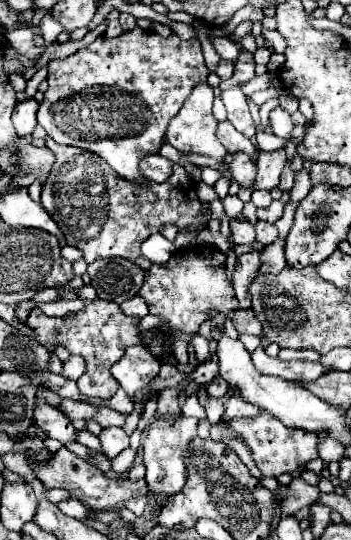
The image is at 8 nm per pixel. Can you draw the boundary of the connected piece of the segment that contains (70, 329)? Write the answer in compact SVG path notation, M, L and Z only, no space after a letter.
M101 298L85 300L85 306L67 318L51 318L43 314L39 308L33 308L27 316L27 326L35 332L37 342L49 348L49 354L55 352L57 346L69 346L71 354L79 354L85 360L85 374L77 380L77 386L83 396L109 400L119 388L119 382L111 376L111 366L125 356L127 346L143 344L139 332L139 318L129 318L119 310L119 304L105 302Z

